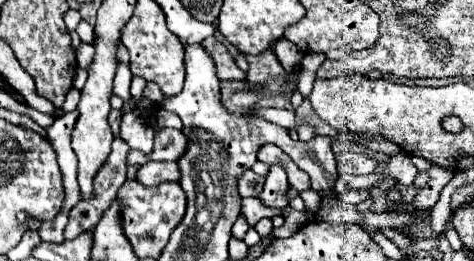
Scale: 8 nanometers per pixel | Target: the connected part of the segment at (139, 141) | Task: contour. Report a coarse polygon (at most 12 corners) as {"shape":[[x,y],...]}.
{"shape":[[139,112],[125,114],[121,138],[145,154],[153,150],[153,128]]}

